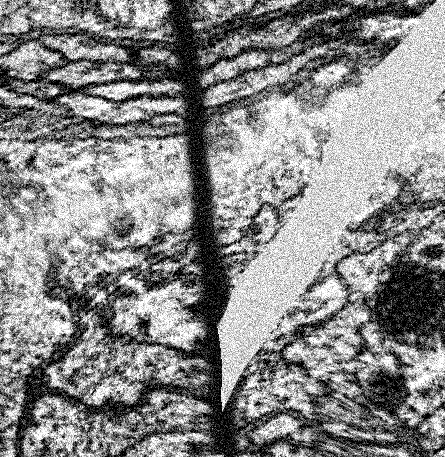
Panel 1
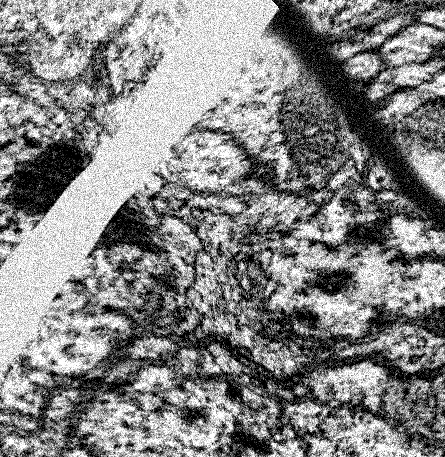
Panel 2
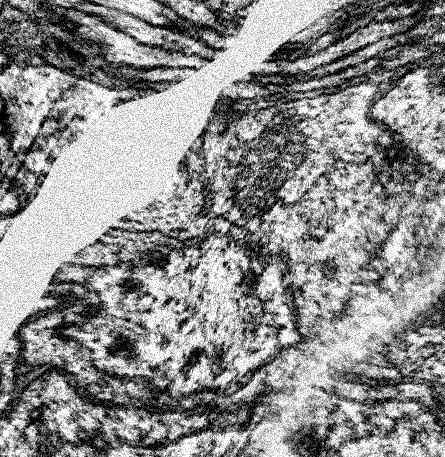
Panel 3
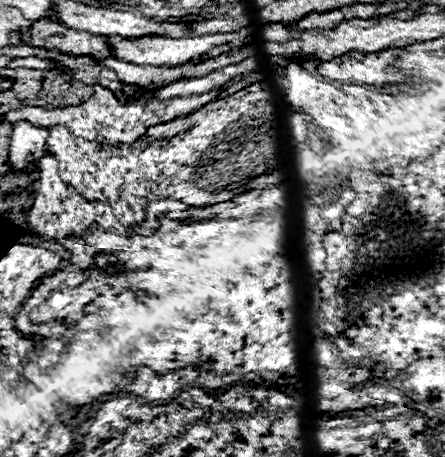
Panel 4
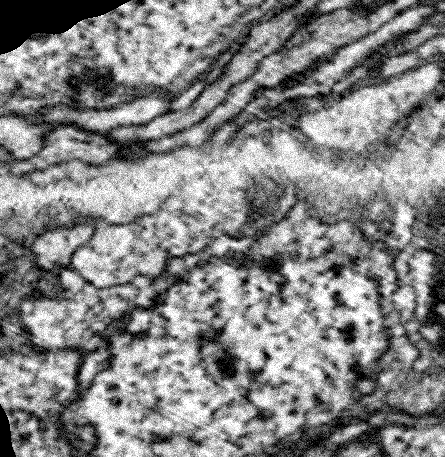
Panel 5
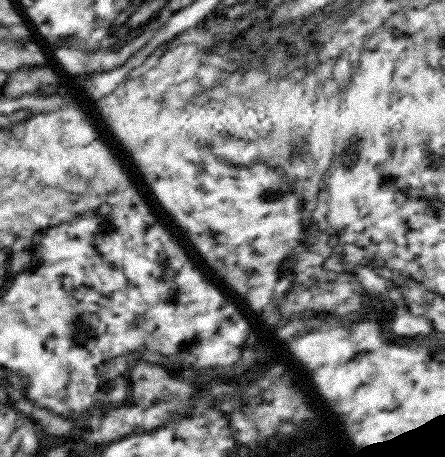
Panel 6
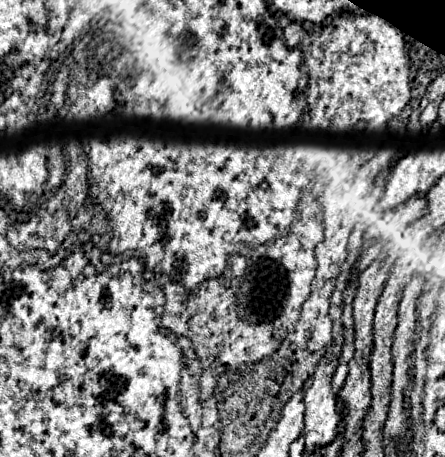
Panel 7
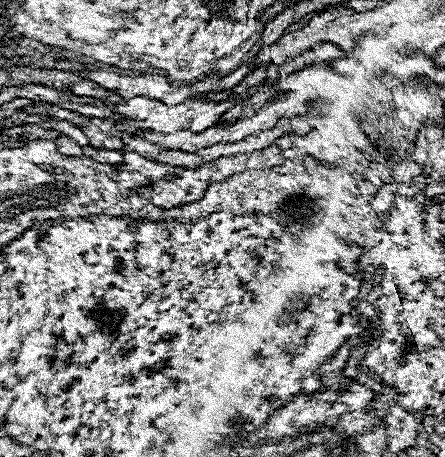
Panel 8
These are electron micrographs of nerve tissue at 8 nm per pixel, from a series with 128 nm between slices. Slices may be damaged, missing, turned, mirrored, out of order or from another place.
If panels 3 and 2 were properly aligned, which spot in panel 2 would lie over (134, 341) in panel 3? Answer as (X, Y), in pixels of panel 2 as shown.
(432, 300)

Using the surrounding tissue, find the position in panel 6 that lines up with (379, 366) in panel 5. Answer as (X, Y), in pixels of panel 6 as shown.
(284, 272)

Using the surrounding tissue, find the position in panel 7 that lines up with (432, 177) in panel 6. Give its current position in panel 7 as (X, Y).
(61, 379)

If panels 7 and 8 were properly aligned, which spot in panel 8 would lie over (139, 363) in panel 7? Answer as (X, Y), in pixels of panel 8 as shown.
(419, 232)

